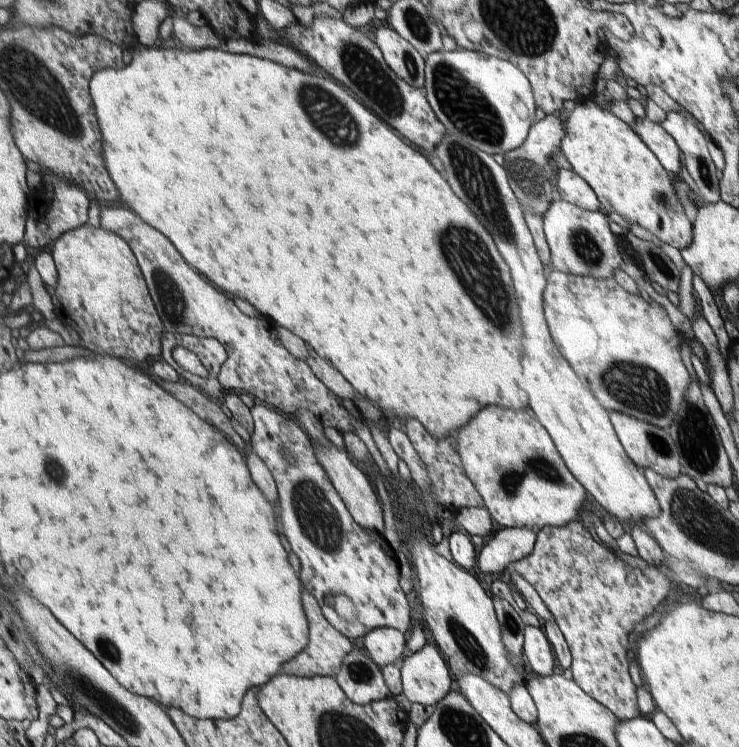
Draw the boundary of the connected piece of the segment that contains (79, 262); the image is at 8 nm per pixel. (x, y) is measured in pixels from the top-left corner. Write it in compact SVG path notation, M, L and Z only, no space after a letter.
M85 223L79 228L64 232L52 246L52 258L59 275L55 287L46 286L46 290L57 305L57 315L71 329L75 329L81 338L81 345L90 352L110 354L122 361L142 366L149 356L160 356L163 353L163 336L165 327L154 306L147 282L139 262L127 244L118 234L102 228L94 228Z

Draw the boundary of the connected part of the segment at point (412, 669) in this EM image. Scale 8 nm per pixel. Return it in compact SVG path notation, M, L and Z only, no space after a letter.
M424 643L421 649L400 662L402 694L410 703L440 703L450 692L454 678L450 667L434 644Z

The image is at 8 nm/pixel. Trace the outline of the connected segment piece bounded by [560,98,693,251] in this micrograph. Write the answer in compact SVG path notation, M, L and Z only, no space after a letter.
M593 100L578 102L574 110L570 110L568 120L564 124L564 138L560 142L560 152L576 172L584 180L599 201L599 212L609 215L612 212L619 214L624 220L631 224L638 224L651 232L664 244L672 245L679 251L688 248L693 240L692 223L686 217L682 202L676 196L670 175L658 158L650 151L650 148L633 132L623 119L600 108Z

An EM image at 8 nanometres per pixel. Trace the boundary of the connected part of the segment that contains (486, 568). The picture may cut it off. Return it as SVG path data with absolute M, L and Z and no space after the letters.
M524 526L500 528L480 552L478 558L480 570L483 573L507 571L508 564L532 554L536 540L537 533L532 532L532 528Z

